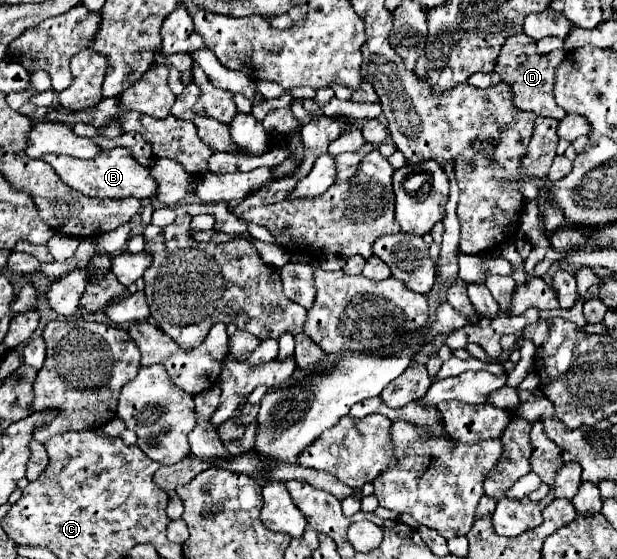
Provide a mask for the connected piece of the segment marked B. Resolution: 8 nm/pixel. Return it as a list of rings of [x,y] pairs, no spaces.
[[[113,148],[113,150],[103,150],[99,156],[89,158],[89,160],[79,160],[73,156],[61,156],[61,154],[45,154],[41,158],[43,162],[51,164],[53,170],[59,174],[59,178],[71,186],[73,190],[93,196],[93,198],[151,198],[157,194],[157,184],[151,178],[149,170],[133,158],[129,158],[129,150],[125,148]]]

